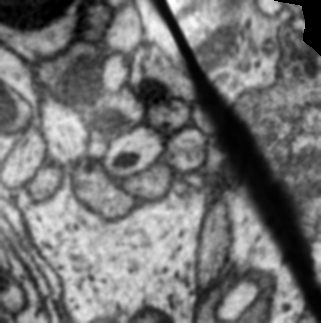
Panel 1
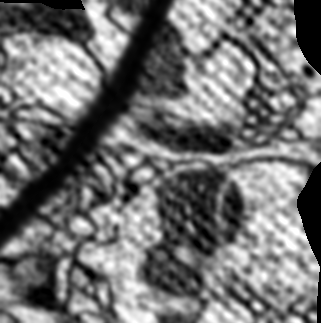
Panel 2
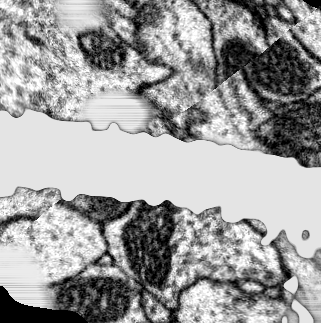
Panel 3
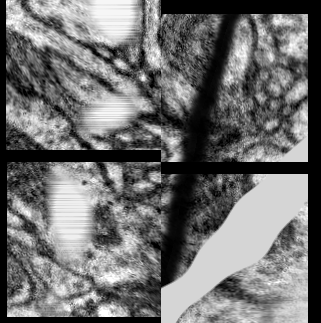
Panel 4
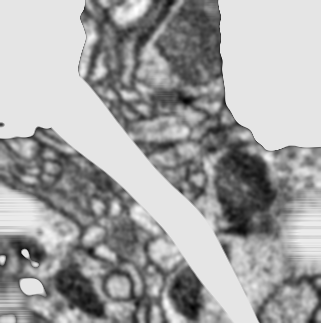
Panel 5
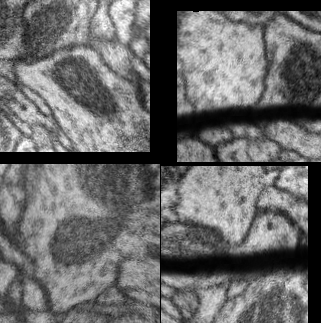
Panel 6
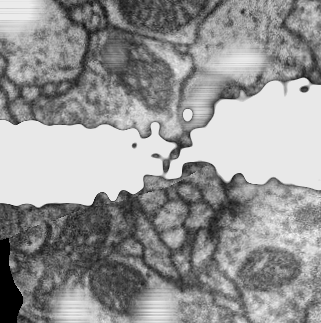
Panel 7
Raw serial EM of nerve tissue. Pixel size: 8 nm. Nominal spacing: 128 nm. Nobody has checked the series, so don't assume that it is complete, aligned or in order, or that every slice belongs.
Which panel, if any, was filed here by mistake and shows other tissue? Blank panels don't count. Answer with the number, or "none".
1

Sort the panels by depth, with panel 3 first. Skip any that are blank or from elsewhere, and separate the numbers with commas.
3, 7, 6, 2, 4, 5

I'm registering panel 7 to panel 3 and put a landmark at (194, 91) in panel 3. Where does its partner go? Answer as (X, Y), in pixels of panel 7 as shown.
(166, 265)

